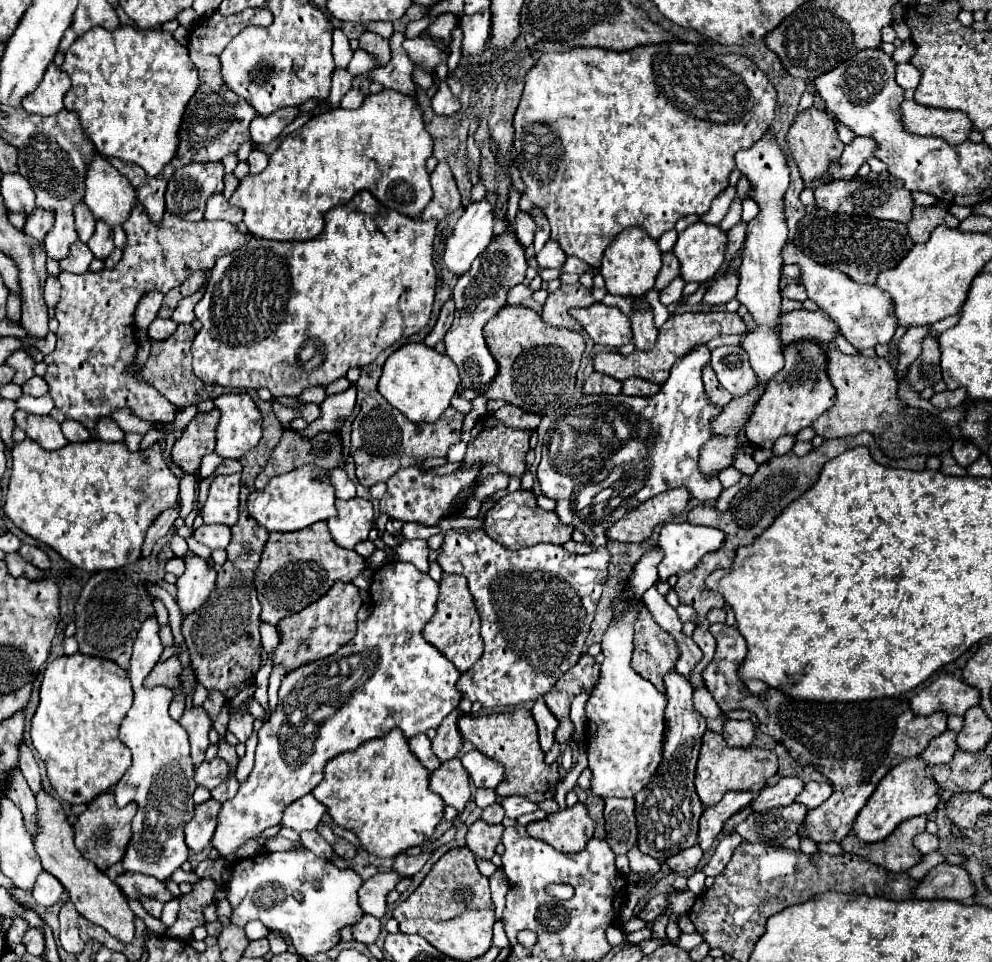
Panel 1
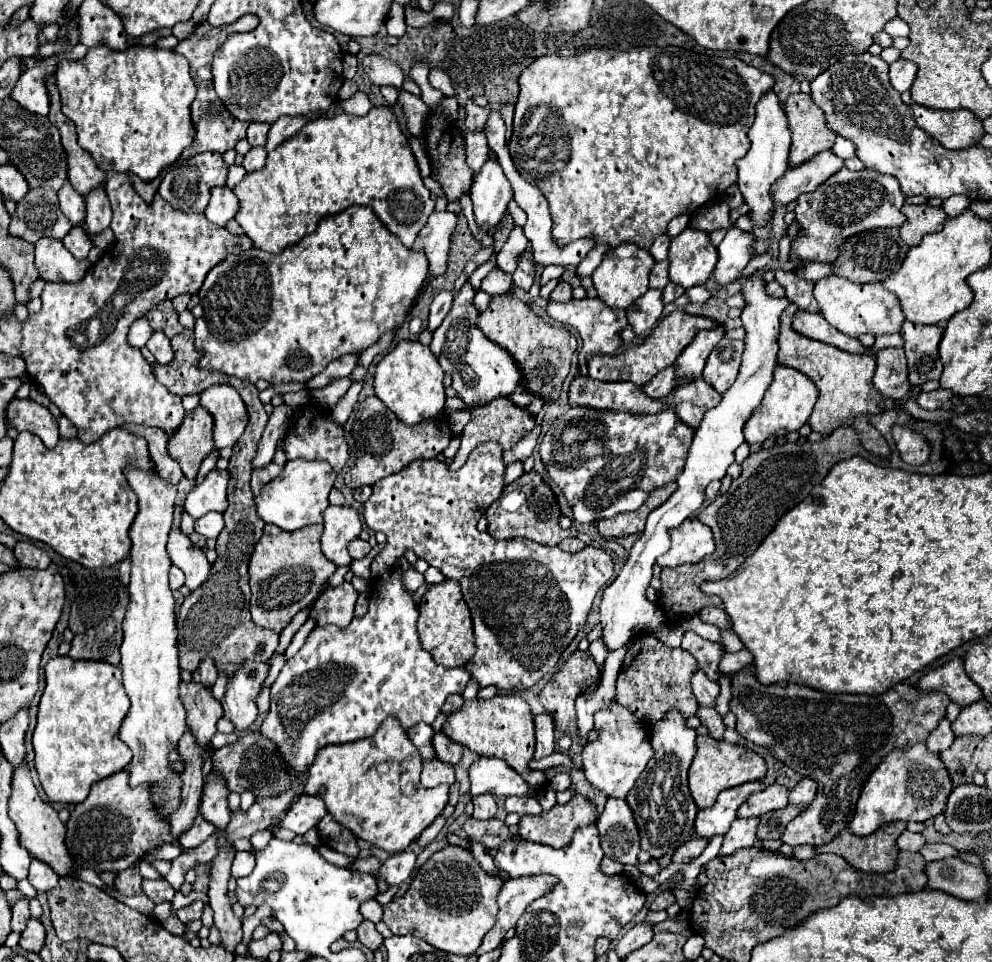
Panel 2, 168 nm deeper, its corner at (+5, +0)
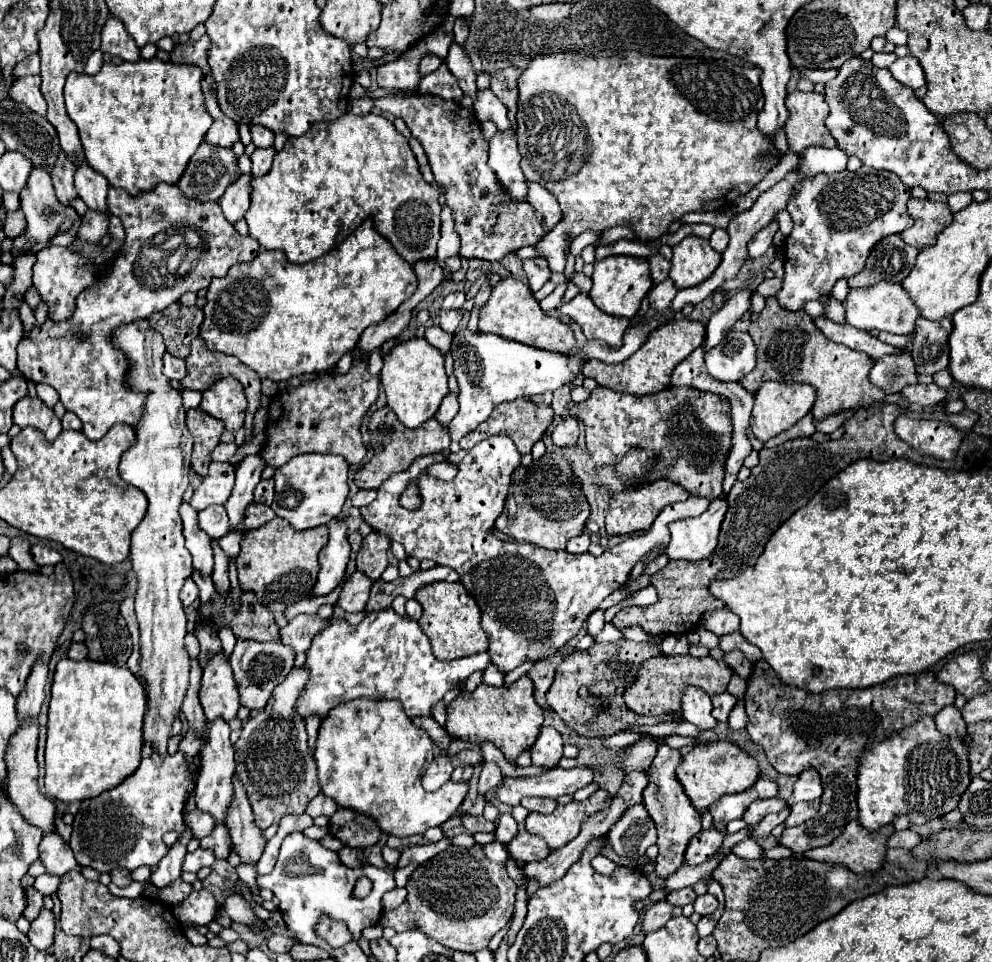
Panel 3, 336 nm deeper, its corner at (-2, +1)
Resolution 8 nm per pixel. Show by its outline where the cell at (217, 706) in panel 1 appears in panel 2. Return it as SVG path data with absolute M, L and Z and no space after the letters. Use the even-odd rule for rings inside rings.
M209 655L203 657L201 663L199 663L199 667L197 667L197 671L195 671L193 675L197 675L199 683L203 683L203 685L207 685L207 687L213 687L215 679L217 679L217 667L215 667L215 661L213 661Z

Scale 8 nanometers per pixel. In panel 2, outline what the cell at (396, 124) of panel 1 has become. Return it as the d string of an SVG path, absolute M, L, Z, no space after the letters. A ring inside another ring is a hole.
M373 107L363 117L339 113L335 117L319 117L309 121L301 131L267 155L263 169L247 173L243 181L233 187L233 191L241 203L241 209L235 215L237 223L257 249L269 253L279 253L287 245L299 243L305 235L315 231L323 217L341 213L351 205L369 205L381 223L395 237L399 237L407 249L411 249L419 231L425 227L427 217L435 209L435 201L429 197L429 189L423 185L419 175L417 161L389 107Z

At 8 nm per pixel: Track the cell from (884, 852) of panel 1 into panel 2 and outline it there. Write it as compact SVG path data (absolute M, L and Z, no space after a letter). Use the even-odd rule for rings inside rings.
M893 821L867 837L857 837L843 829L835 841L817 847L817 853L841 855L851 867L865 873L887 873L895 867L897 837L905 831L905 821Z

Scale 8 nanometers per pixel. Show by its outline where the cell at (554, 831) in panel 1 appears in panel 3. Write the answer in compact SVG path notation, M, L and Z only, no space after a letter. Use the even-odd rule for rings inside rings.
M600 788L590 798L582 800L582 802L572 800L566 806L558 806L548 816L532 812L526 818L526 830L530 834L544 838L550 850L562 848L564 844L568 844L572 838L578 836L582 822L586 818L590 818L592 814L602 812L610 804L610 800L612 800L610 794Z

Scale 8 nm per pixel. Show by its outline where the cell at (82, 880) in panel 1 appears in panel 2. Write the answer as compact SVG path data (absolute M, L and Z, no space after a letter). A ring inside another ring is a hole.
M21 763L15 771L13 771L13 779L11 779L11 797L9 797L9 817L13 819L13 823L17 825L19 831L19 843L23 845L23 849L27 849L33 857L39 857L41 861L47 861L47 865L51 865L61 877L63 873L71 873L71 857L65 849L65 825L59 821L57 811L45 803L33 781L31 781L31 773L27 763Z

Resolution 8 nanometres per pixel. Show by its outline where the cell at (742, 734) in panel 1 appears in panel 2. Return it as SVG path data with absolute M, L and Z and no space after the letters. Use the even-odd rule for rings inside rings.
M699 707L699 709L697 709L697 717L699 717L701 723L709 729L709 733L711 733L713 739L723 739L725 725L723 725L723 721L721 721L721 715L719 715L715 709Z

